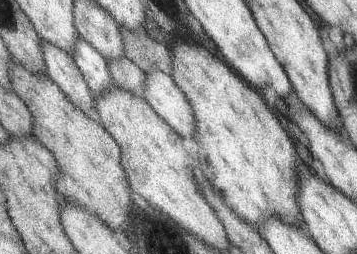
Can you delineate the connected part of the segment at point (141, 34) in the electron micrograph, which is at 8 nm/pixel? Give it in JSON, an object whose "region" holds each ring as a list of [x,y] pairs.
{"region":[[[121,26],[120,32],[124,55],[136,63],[145,74],[159,70],[170,75],[172,61],[165,44],[152,39],[145,30],[130,30]]]}

